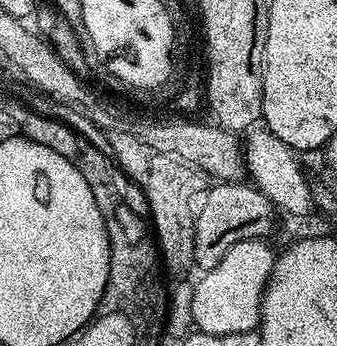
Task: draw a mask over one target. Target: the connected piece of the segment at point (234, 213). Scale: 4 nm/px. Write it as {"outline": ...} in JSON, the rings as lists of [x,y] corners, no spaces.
{"outline":[[[215,182],[206,193],[204,209],[200,209],[198,224],[194,230],[195,264],[202,269],[212,268],[220,261],[220,257],[224,257],[224,253],[228,253],[228,249],[232,249],[232,245],[269,236],[274,214],[276,208],[268,197],[249,182]]]}

